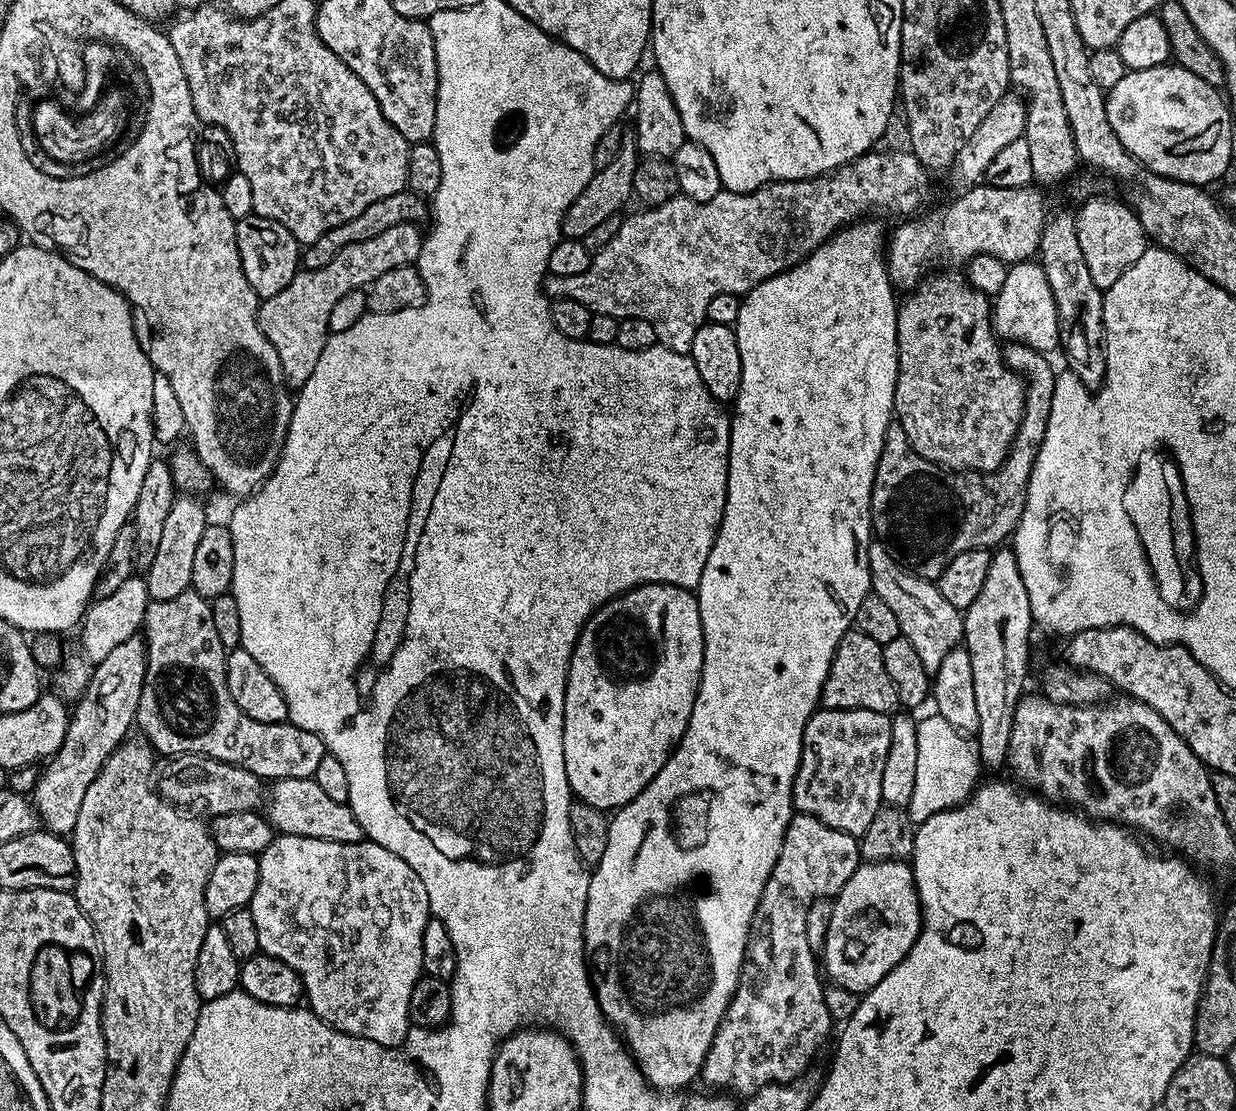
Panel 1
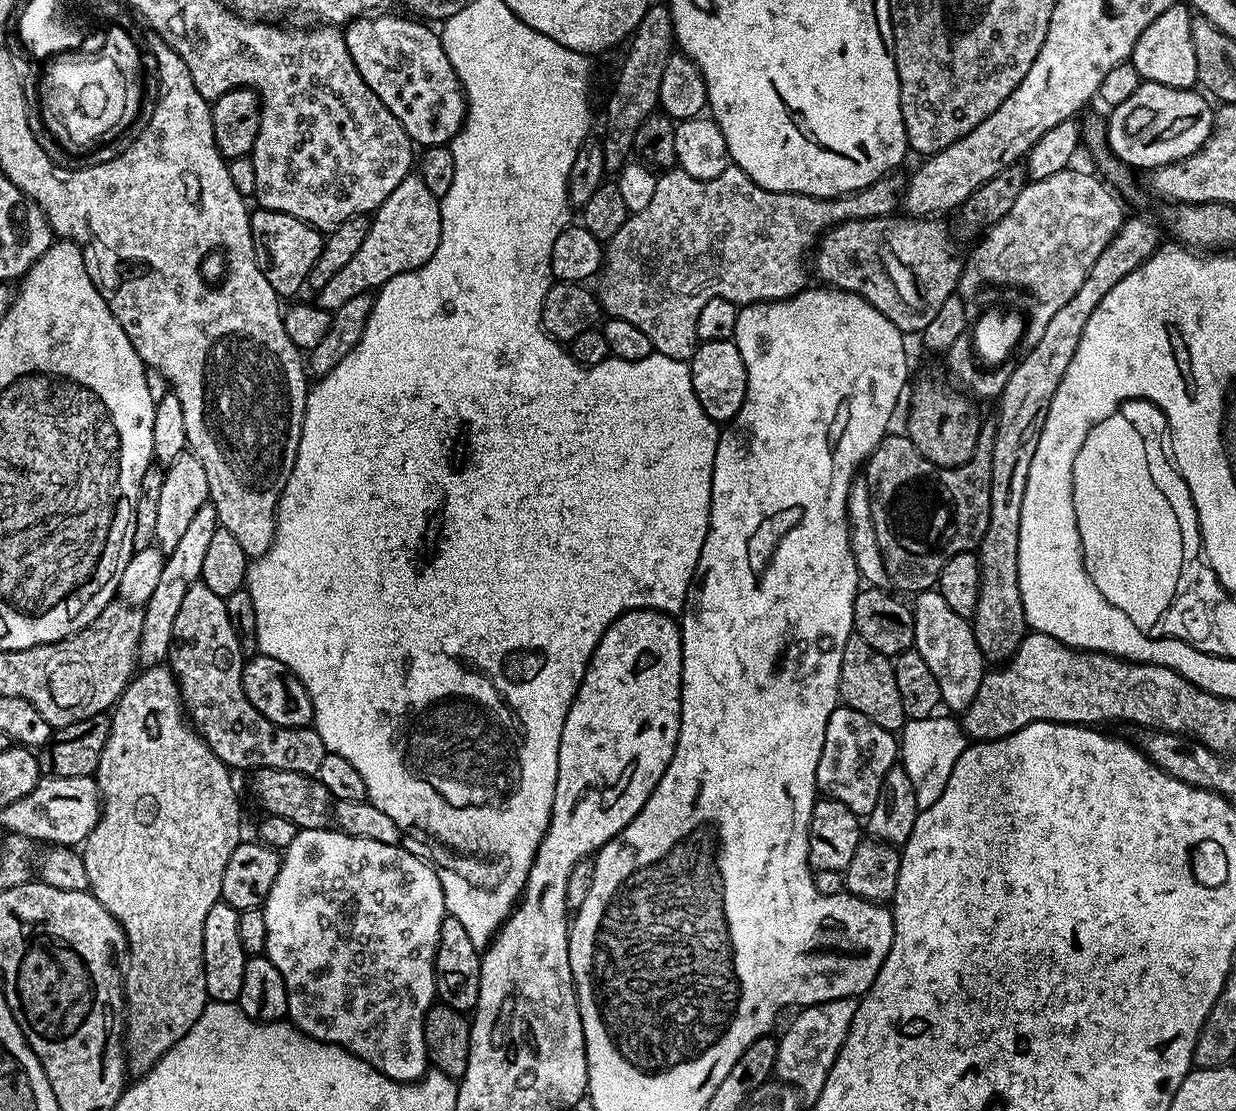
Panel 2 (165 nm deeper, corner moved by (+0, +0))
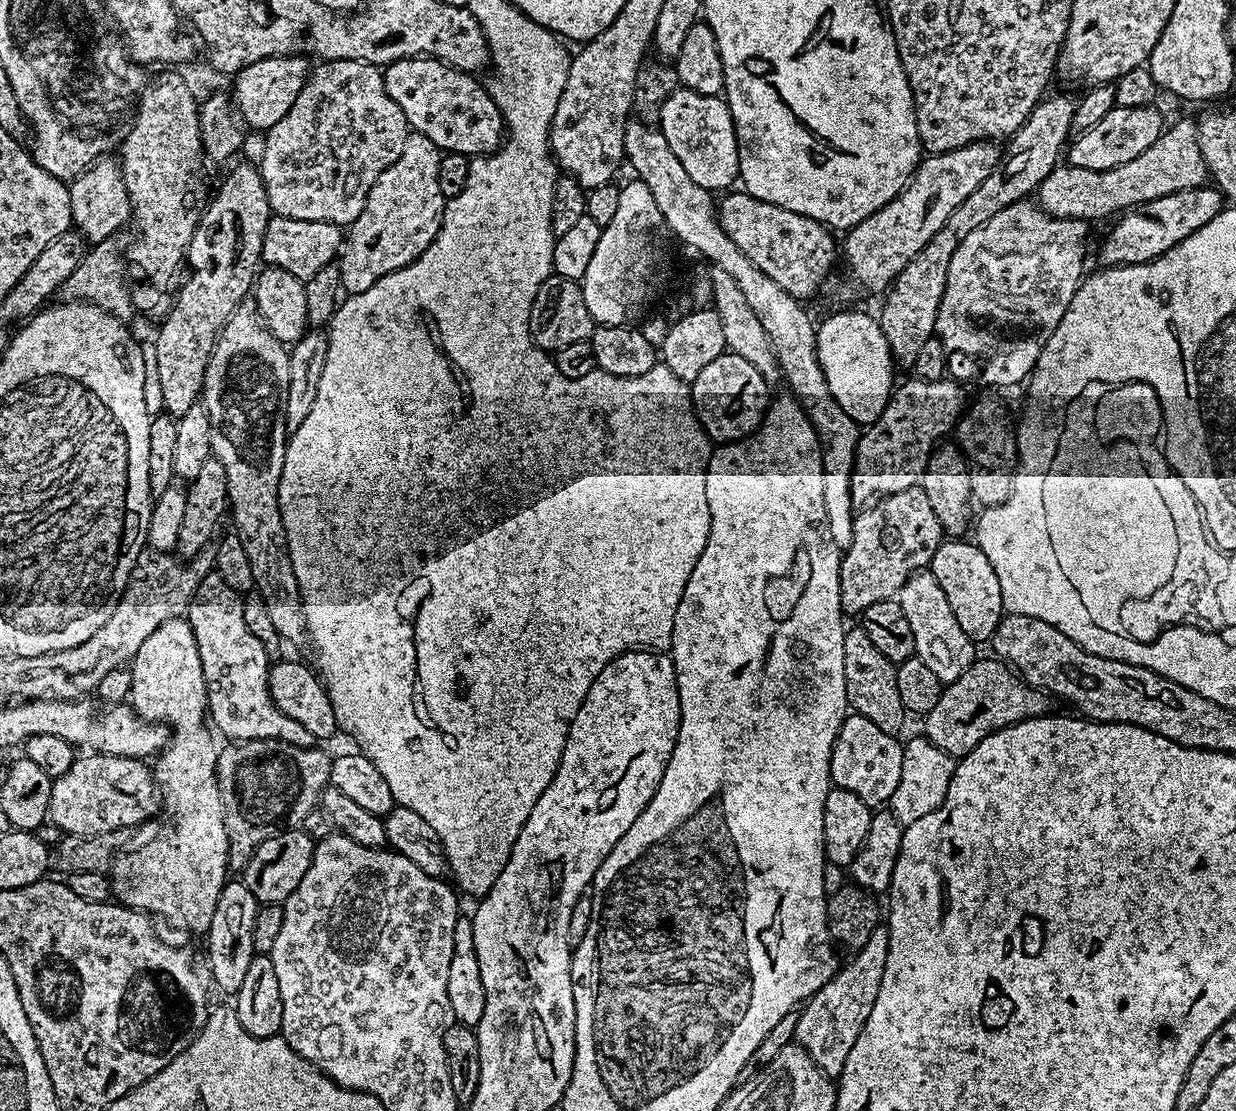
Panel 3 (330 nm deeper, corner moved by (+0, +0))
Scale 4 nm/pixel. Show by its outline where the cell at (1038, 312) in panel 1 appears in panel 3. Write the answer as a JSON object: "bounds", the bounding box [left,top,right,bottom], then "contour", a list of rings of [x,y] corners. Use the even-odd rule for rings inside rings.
{"bounds":[852,378,965,506],"contour":[[[909,378],[888,398],[886,410],[875,422],[863,429],[856,465],[852,471],[852,503],[867,506],[877,500],[898,494],[898,490],[915,488],[920,476],[928,471],[928,459],[934,449],[953,431],[964,414],[965,390],[956,380],[917,380]]]}

